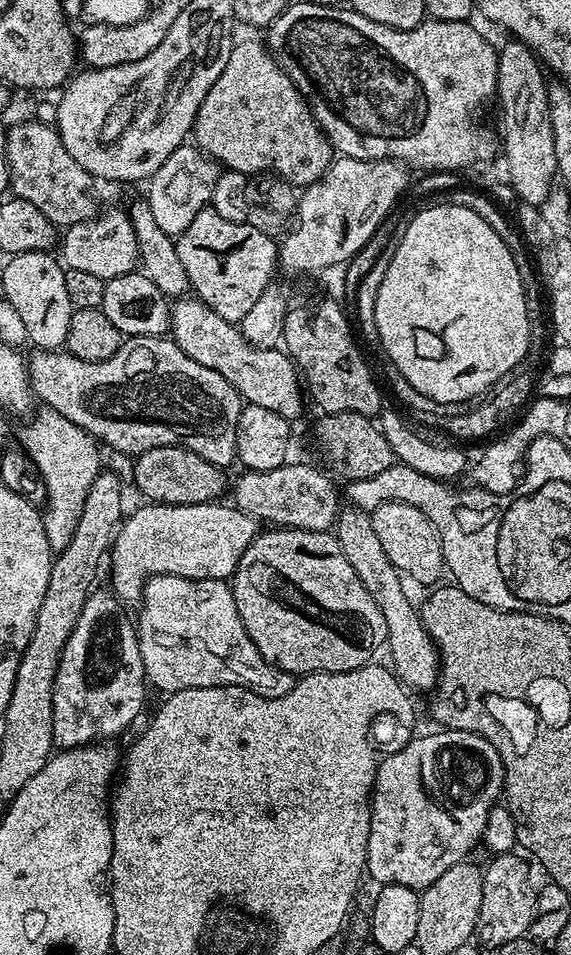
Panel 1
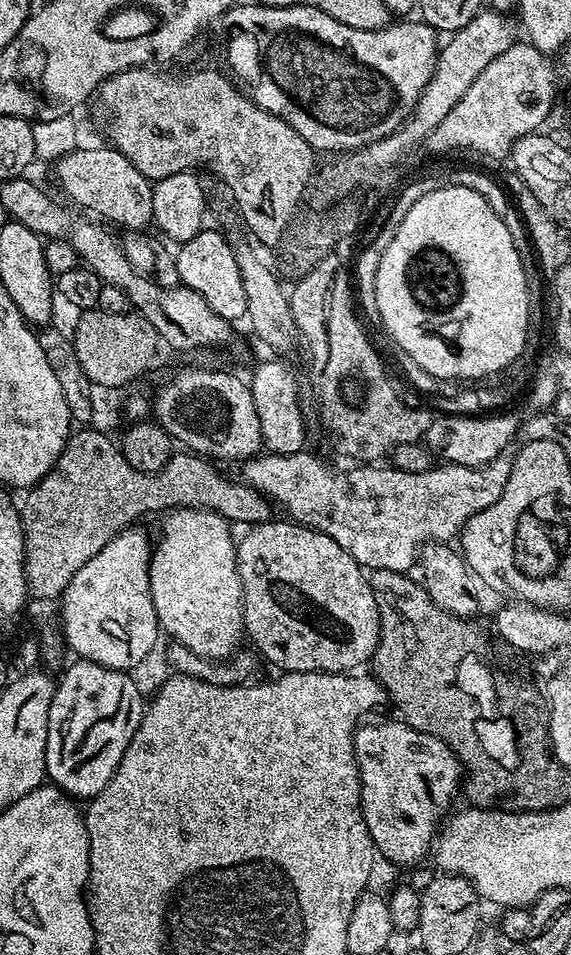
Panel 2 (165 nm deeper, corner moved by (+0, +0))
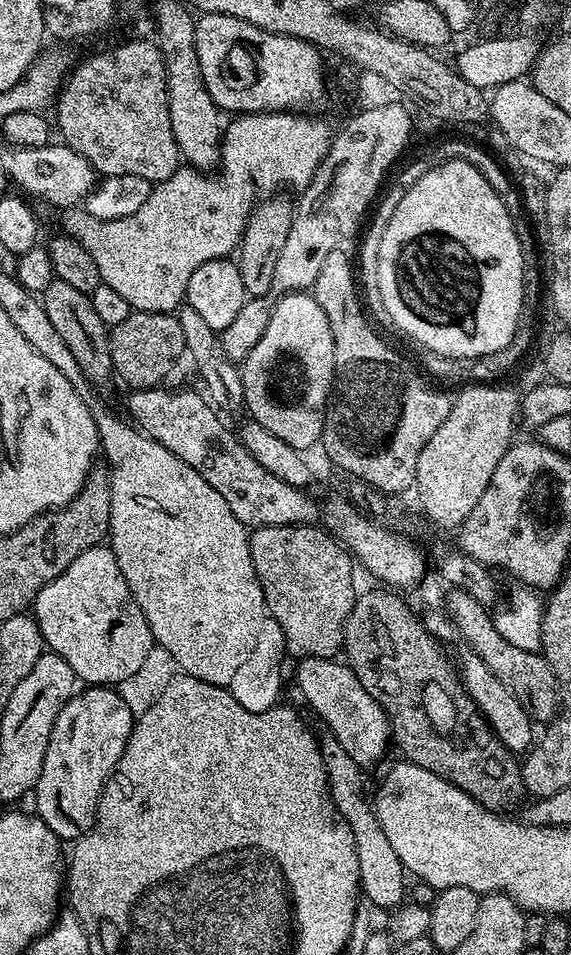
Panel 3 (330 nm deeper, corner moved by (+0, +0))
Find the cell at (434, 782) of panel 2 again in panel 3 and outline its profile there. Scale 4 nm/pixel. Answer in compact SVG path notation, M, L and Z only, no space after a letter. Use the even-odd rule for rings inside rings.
M313 656L303 657L296 668L296 684L304 695L304 700L320 715L325 729L338 738L343 749L354 758L361 768L368 770L388 752L392 740L392 727L388 725L388 715L366 694L362 682L352 673L347 663L336 658L323 660Z

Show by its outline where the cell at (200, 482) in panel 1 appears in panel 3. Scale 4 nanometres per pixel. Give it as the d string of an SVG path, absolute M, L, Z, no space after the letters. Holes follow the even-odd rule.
M54 278L42 293L42 301L51 325L58 330L59 337L73 354L71 363L84 371L85 378L92 383L89 385L100 386L96 384L104 384L108 379L113 379L112 351L108 341L110 329L102 322L102 318L98 318L91 295Z

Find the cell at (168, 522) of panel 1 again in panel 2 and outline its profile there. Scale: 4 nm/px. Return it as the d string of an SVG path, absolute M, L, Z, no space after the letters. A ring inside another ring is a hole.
M133 526L122 530L74 574L74 578L66 586L62 599L58 604L58 616L62 623L64 643L72 648L81 660L89 660L119 672L133 670L152 652L156 639L161 639L162 629L158 618L154 614L154 602L150 594L150 566L154 551L153 541L148 541L146 533L140 526Z

